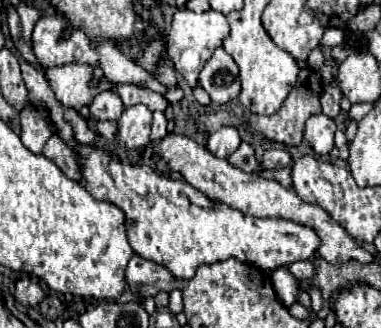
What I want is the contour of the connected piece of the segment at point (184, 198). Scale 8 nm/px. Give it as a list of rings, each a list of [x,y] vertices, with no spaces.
[[[28,62],[22,64],[22,78],[28,88],[30,102],[46,118],[50,130],[60,136],[76,154],[82,174],[82,186],[96,198],[106,200],[122,208],[130,220],[128,240],[136,254],[146,260],[166,266],[176,278],[192,278],[200,264],[214,264],[218,260],[238,258],[244,264],[256,266],[260,270],[274,270],[288,266],[296,260],[310,260],[320,246],[318,234],[302,224],[288,222],[284,218],[254,218],[244,216],[230,206],[210,200],[200,194],[194,186],[184,180],[172,180],[150,166],[128,164],[118,156],[106,152],[104,148],[80,144],[72,134],[72,126],[64,120],[66,106],[52,94],[48,80]]]

